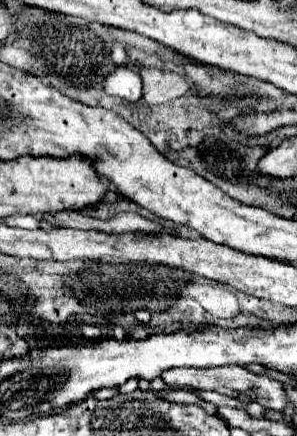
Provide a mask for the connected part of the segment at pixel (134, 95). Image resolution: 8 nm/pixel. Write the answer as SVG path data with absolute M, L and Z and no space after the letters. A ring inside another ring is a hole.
M119 66L105 80L107 94L119 96L127 102L139 102L141 98L141 76L127 66Z

